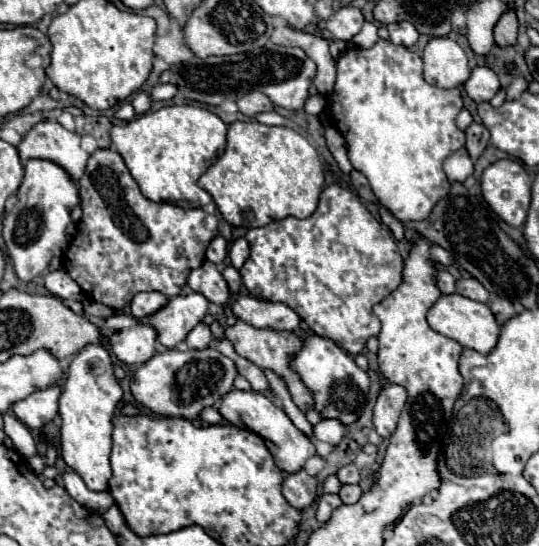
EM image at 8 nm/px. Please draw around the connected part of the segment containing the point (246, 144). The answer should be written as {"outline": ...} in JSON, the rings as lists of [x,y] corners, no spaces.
{"outline":[[[235,121],[227,131],[225,153],[199,177],[197,185],[205,189],[217,203],[221,215],[235,227],[265,227],[271,221],[285,219],[289,215],[305,219],[317,209],[317,201],[323,189],[325,177],[315,147],[297,131],[289,127],[267,127],[257,121]]]}

